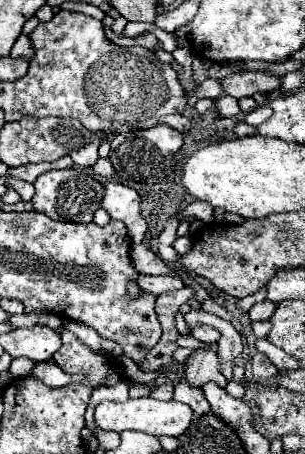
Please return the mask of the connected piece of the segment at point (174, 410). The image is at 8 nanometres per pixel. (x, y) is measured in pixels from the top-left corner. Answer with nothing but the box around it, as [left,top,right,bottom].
[94,397,194,437]

